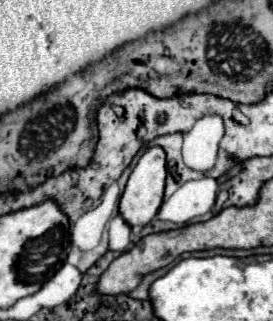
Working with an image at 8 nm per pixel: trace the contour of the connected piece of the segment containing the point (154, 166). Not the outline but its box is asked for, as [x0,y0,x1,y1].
[120,146,166,226]

